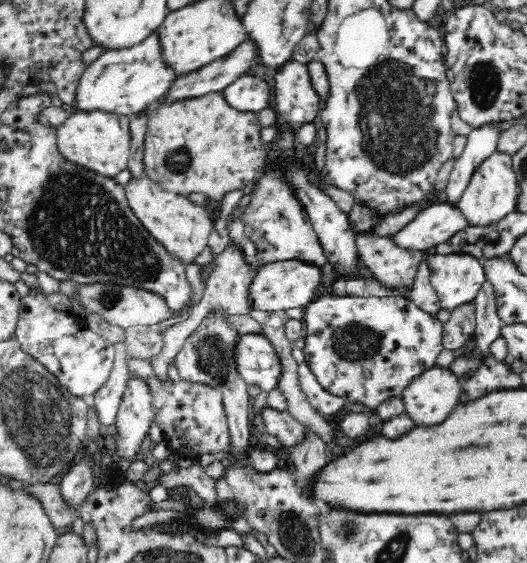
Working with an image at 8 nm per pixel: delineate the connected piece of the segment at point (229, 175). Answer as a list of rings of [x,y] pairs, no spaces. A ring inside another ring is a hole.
[[[225,90],[204,96],[161,102],[149,113],[148,130],[144,142],[145,174],[162,183],[166,189],[187,196],[189,192],[203,194],[211,223],[216,224],[222,200],[228,192],[248,189],[258,178],[260,167],[273,154],[273,144],[262,141],[262,123],[257,112],[238,110],[230,106]]]

